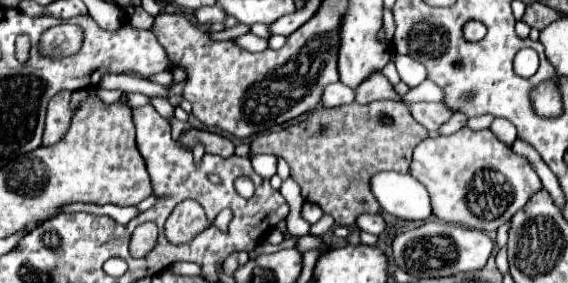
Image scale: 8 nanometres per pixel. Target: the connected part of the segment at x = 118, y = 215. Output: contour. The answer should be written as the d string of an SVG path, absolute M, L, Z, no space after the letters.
M70 203L70 205L64 205L62 209L58 209L58 213L78 213L78 211L86 211L86 213L94 213L94 215L110 215L118 223L128 223L130 219L134 219L138 215L136 207L94 205L94 203Z

